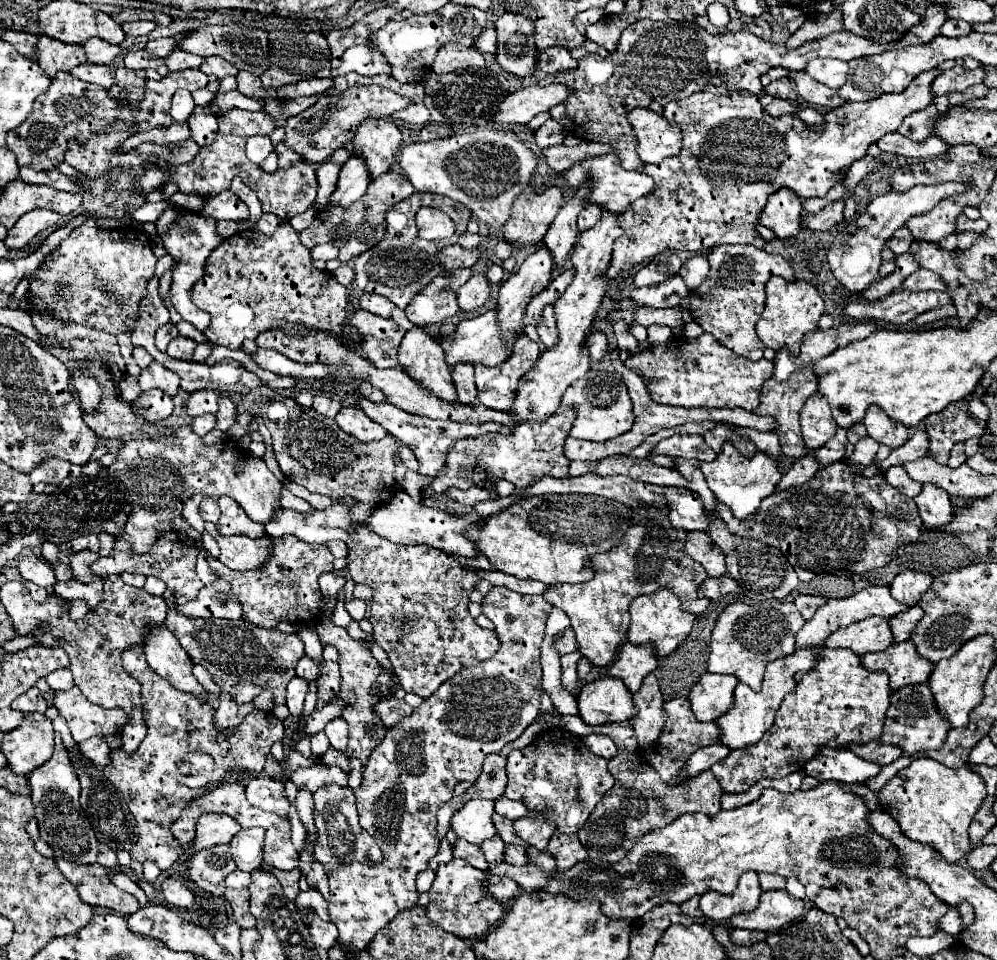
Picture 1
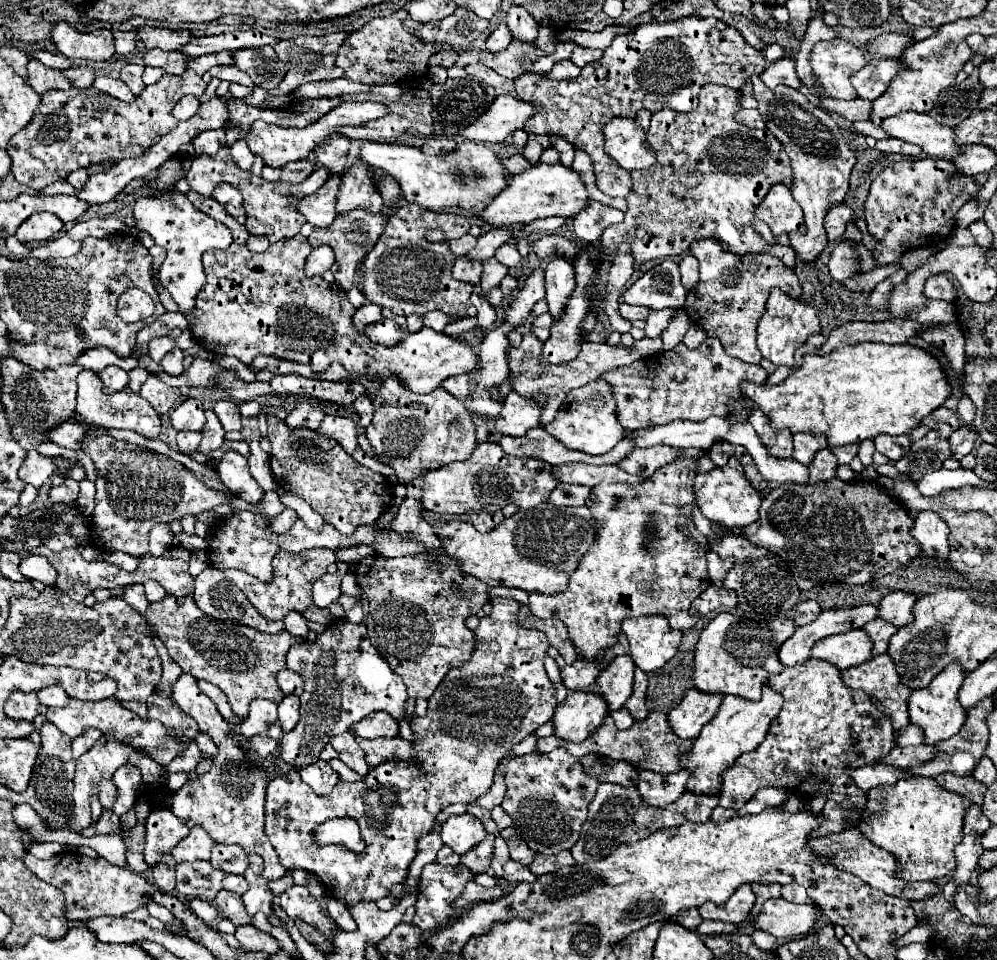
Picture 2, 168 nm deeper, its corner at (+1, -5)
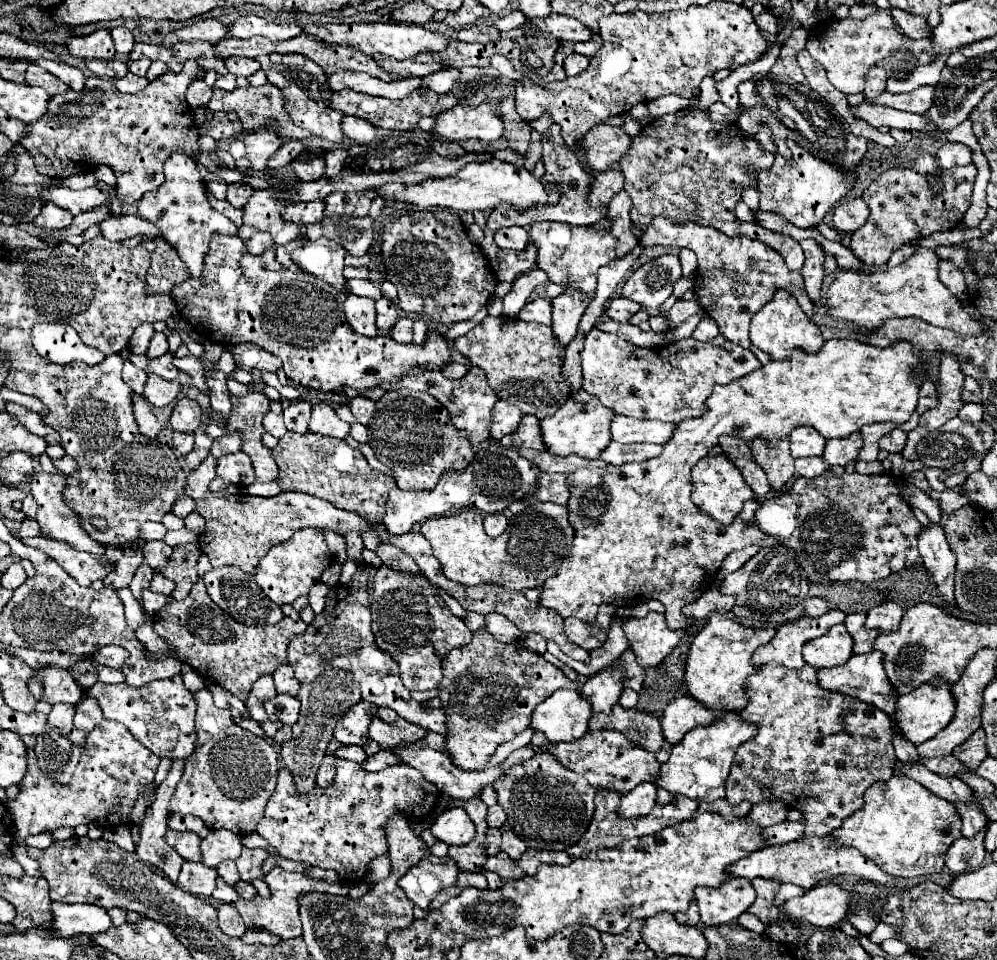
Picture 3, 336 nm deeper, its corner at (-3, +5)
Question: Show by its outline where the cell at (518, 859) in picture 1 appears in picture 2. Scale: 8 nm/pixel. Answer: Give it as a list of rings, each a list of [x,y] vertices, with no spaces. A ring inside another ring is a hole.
[[[496,836],[496,844],[494,844],[494,858],[492,858],[492,870],[496,872],[496,876],[500,878],[504,874],[502,866],[510,860],[508,856],[508,846],[506,846],[506,840],[502,836]]]

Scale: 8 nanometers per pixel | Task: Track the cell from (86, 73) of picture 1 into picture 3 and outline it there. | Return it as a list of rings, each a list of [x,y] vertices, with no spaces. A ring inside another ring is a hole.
[[[128,72],[124,78],[114,80],[114,84],[124,94],[136,94],[136,92],[140,92],[140,90],[144,90],[148,86],[148,80],[142,78],[142,76],[136,76],[132,72]]]

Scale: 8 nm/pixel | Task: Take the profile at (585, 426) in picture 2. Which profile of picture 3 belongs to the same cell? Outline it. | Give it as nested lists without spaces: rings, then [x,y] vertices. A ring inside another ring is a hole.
[[[584,390],[572,394],[564,406],[558,408],[554,416],[548,416],[540,420],[540,430],[544,438],[544,446],[550,454],[556,456],[566,456],[566,454],[576,454],[580,458],[594,460],[600,456],[600,452],[610,444],[610,420],[614,412],[606,410],[598,398],[584,394]]]

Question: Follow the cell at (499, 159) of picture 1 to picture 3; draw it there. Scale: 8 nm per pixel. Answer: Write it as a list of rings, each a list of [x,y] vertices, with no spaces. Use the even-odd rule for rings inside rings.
[[[344,116],[342,130],[344,136],[348,136],[358,144],[370,144],[376,140],[376,128],[368,120],[360,120],[356,116]]]

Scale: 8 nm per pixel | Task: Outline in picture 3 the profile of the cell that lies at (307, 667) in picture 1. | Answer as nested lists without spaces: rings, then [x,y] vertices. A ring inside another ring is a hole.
[[[280,666],[274,672],[274,686],[276,686],[276,692],[278,694],[290,694],[290,696],[296,696],[298,694],[300,684],[298,684],[298,680],[294,676],[292,666]]]

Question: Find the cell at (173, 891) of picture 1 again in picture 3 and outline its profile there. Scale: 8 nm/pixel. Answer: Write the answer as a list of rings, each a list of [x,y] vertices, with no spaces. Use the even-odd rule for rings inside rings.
[[[172,760],[172,766],[168,770],[168,776],[166,780],[158,786],[156,790],[156,800],[152,804],[152,808],[146,812],[146,818],[144,818],[144,824],[142,824],[142,834],[140,834],[140,842],[136,846],[136,856],[138,860],[142,862],[148,862],[152,866],[156,866],[158,870],[162,870],[166,874],[166,878],[170,878],[170,882],[176,882],[178,880],[178,874],[180,874],[180,866],[184,864],[184,860],[180,858],[180,854],[176,854],[176,850],[170,850],[170,846],[164,842],[164,832],[168,830],[168,824],[166,824],[166,818],[168,818],[168,802],[174,794],[174,788],[176,784],[180,782],[182,778],[182,772],[184,772],[184,760]]]

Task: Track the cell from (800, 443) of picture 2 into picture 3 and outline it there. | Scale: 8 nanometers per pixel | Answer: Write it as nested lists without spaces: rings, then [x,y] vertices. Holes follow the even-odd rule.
[[[800,426],[800,428],[792,430],[788,440],[790,440],[792,458],[822,456],[822,450],[826,444],[826,440],[814,428],[808,428],[808,426]]]

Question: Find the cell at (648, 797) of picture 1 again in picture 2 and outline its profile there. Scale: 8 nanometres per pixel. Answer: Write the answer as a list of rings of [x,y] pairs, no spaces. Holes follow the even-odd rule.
[[[600,784],[588,808],[588,820],[582,824],[580,840],[576,846],[572,846],[570,852],[578,864],[584,864],[588,860],[602,860],[604,856],[612,854],[612,850],[618,848],[620,844],[642,840],[660,828],[674,826],[684,820],[708,822],[716,806],[718,806],[718,796],[702,796],[694,792],[684,792],[676,802],[668,804],[666,808],[660,808],[660,806],[644,804],[644,800],[640,800],[638,788],[620,788],[618,784]]]

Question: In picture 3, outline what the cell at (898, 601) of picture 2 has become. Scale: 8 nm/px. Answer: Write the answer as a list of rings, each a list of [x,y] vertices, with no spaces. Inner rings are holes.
[[[886,602],[886,604],[882,604],[882,606],[868,612],[864,626],[874,628],[878,632],[892,632],[892,630],[896,630],[900,626],[902,614],[904,614],[904,610],[902,610],[900,604]]]

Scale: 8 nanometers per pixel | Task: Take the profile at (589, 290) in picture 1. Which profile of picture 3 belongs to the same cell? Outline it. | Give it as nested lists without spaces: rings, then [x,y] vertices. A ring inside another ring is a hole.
[[[498,402],[492,408],[492,426],[490,426],[490,436],[494,440],[500,440],[506,434],[512,434],[512,430],[516,430],[516,426],[522,420],[522,412],[518,408],[514,408],[508,402]]]

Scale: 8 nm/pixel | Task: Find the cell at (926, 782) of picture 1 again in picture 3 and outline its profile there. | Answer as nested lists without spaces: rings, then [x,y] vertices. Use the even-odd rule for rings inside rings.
[[[892,776],[886,782],[872,784],[864,794],[862,810],[832,830],[830,836],[842,846],[856,848],[890,876],[922,878],[942,872],[948,846],[962,836],[960,828],[960,816],[954,804],[936,798],[912,778]]]

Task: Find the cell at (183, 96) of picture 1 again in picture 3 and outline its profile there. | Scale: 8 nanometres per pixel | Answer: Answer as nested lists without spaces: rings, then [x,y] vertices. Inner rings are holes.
[[[194,80],[186,92],[186,102],[190,108],[206,106],[212,98],[212,88],[204,80]]]

